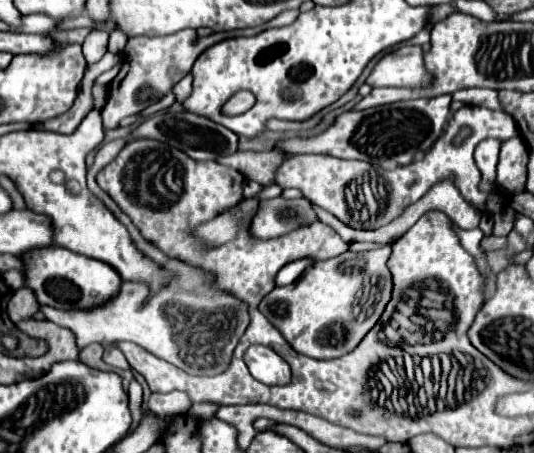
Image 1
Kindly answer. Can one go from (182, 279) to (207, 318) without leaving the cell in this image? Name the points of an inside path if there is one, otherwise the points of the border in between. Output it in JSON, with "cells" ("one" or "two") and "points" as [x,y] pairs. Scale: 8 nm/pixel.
{"cells":"one","points":[[202,296]]}

